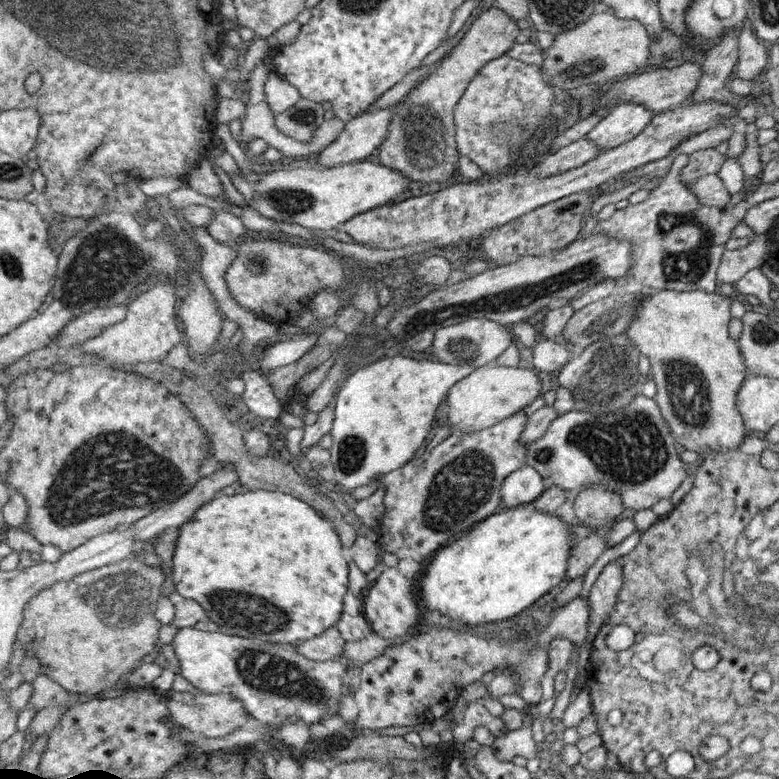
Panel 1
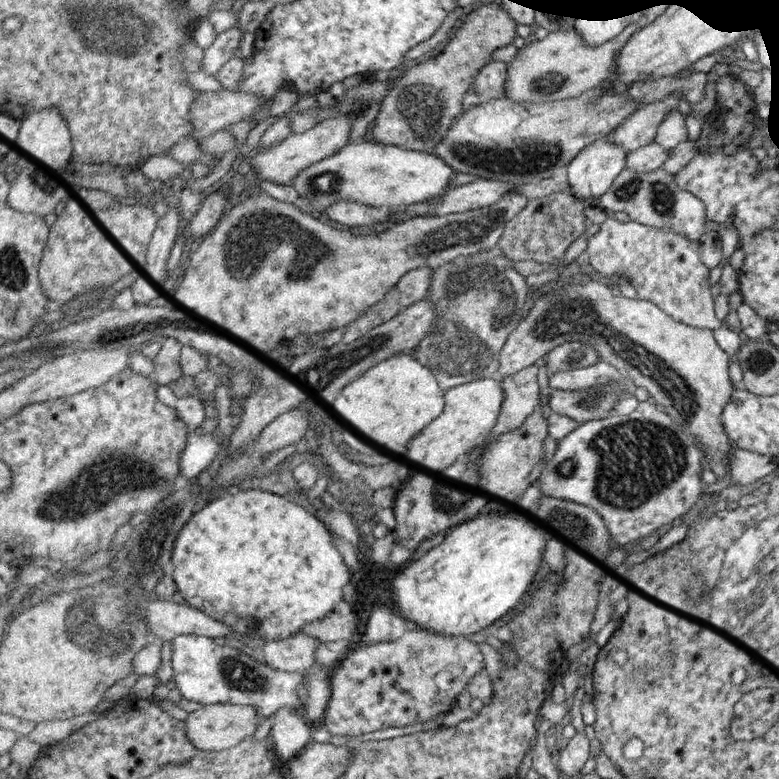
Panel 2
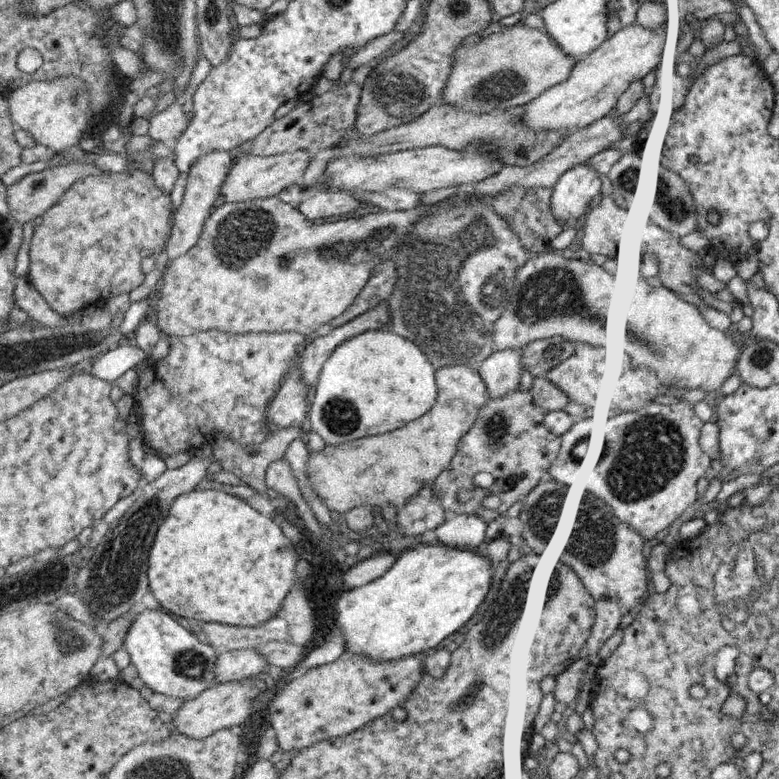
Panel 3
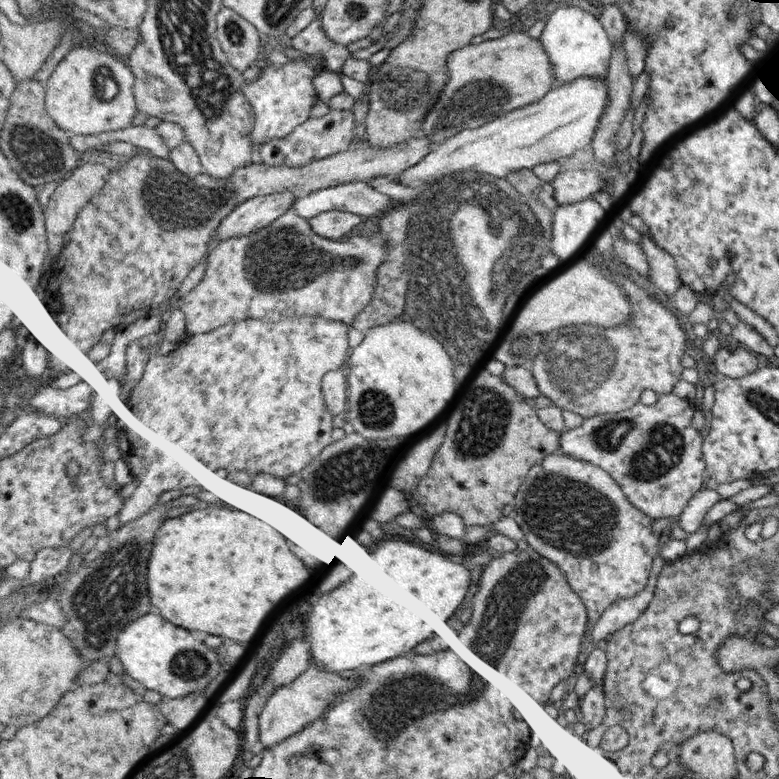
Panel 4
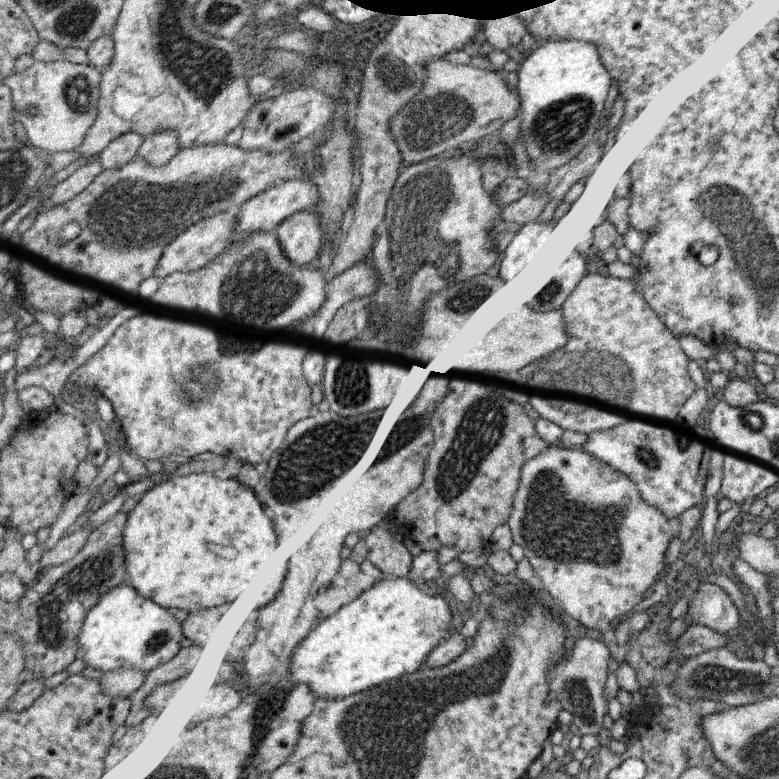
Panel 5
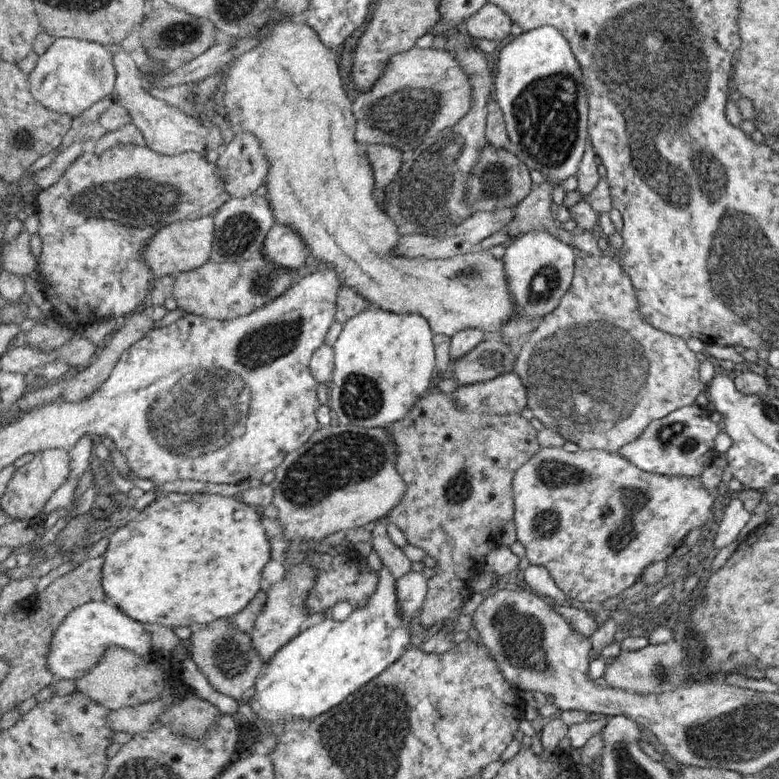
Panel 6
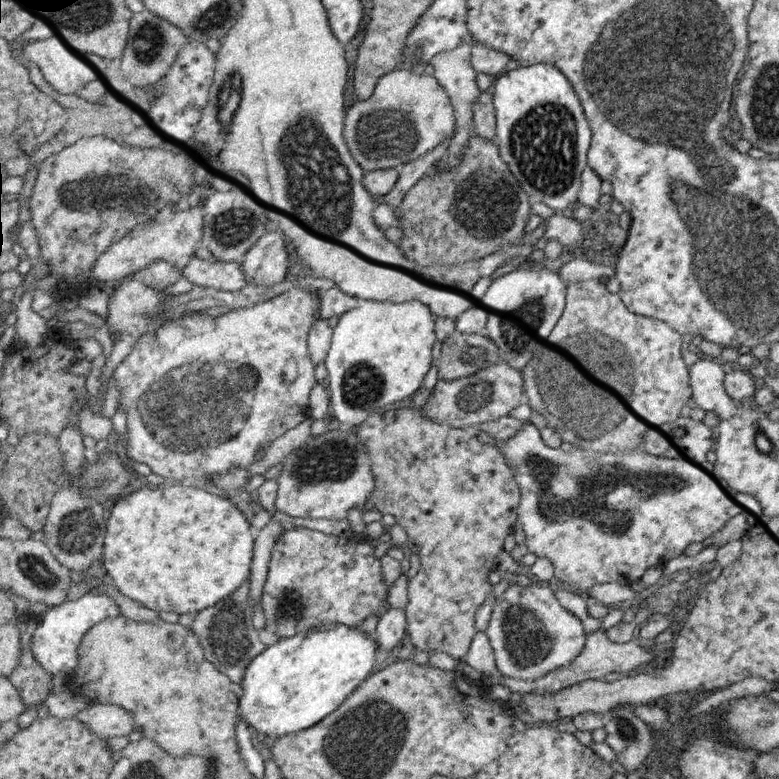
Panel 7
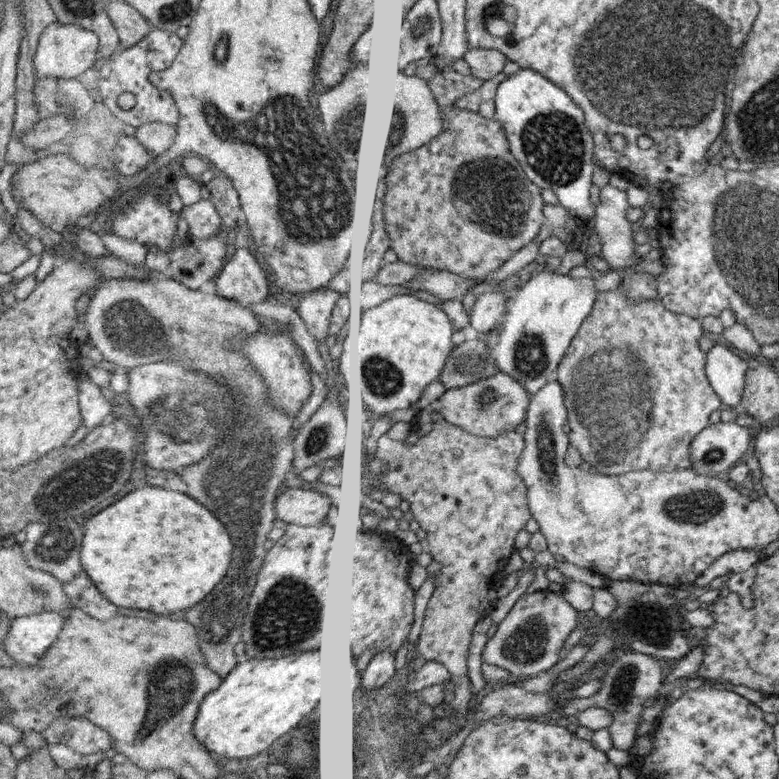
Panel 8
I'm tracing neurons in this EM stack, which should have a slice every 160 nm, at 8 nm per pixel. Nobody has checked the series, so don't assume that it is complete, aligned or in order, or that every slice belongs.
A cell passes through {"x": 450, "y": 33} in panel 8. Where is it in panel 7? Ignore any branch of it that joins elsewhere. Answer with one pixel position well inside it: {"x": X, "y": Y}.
{"x": 453, "y": 69}

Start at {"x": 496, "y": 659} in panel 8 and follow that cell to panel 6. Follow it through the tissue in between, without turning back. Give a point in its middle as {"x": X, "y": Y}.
{"x": 708, "y": 725}

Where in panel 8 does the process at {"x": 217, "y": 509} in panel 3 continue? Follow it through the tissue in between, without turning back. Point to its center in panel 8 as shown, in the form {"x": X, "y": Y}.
{"x": 160, "y": 552}

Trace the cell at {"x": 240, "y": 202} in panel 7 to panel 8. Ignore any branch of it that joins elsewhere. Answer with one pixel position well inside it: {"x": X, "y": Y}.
{"x": 203, "y": 219}

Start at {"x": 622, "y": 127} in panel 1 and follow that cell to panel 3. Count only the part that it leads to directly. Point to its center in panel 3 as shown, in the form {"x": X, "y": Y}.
{"x": 571, "y": 197}

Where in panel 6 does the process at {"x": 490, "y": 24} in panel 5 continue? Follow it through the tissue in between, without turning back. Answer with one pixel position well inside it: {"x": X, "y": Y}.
{"x": 489, "y": 22}

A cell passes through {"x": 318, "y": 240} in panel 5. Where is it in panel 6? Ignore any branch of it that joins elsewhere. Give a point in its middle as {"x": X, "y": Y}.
{"x": 283, "y": 247}

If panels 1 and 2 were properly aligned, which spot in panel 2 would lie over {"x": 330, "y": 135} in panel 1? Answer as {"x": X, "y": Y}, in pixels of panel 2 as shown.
{"x": 328, "y": 115}

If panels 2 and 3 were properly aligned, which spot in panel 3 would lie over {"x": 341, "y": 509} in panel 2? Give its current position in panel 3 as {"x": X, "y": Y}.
{"x": 318, "y": 514}

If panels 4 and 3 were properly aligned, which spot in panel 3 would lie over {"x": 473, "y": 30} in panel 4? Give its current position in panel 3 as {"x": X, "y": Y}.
{"x": 456, "y": 32}

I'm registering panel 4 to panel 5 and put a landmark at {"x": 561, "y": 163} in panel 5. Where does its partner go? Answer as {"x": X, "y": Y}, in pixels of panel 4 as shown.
{"x": 578, "y": 159}

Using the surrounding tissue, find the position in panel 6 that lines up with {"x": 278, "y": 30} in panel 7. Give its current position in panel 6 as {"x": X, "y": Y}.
{"x": 272, "y": 23}

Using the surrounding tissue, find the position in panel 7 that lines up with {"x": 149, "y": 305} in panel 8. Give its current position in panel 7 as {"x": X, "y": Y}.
{"x": 155, "y": 300}

